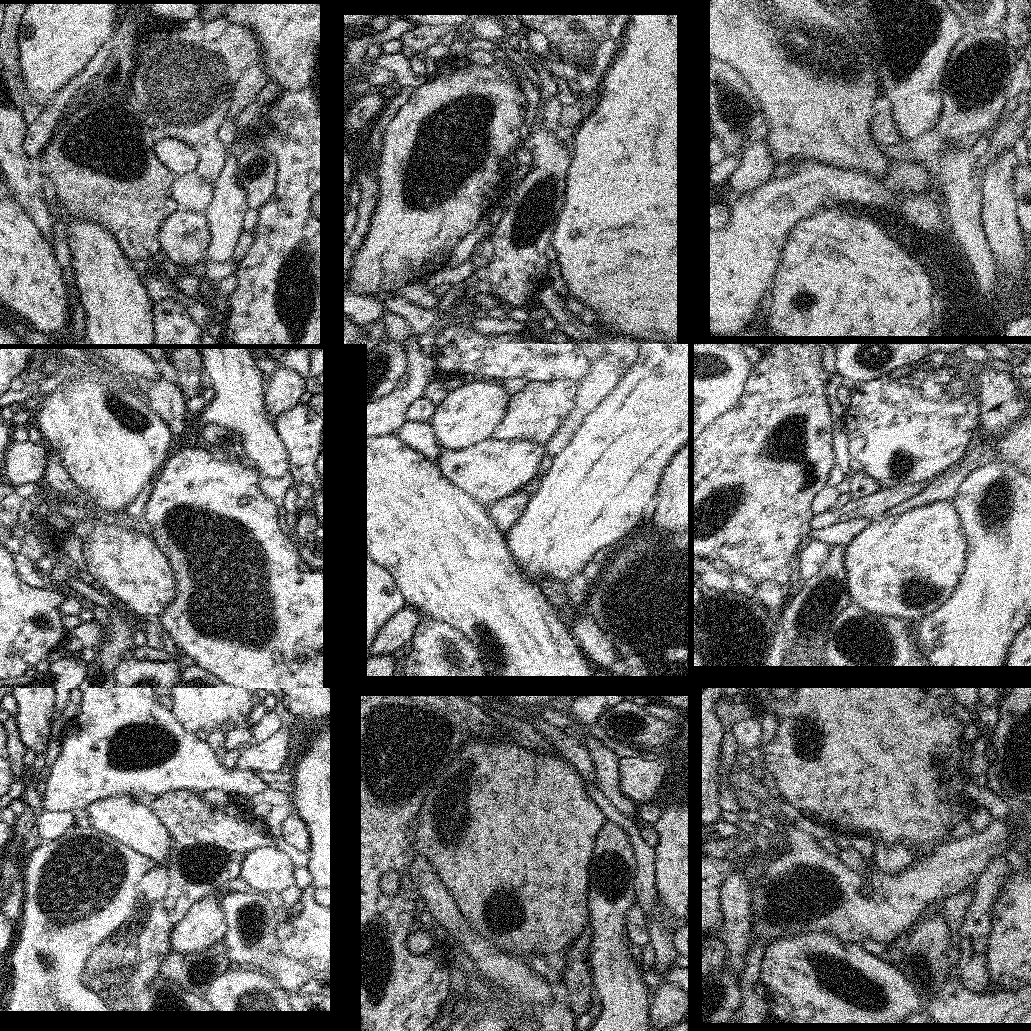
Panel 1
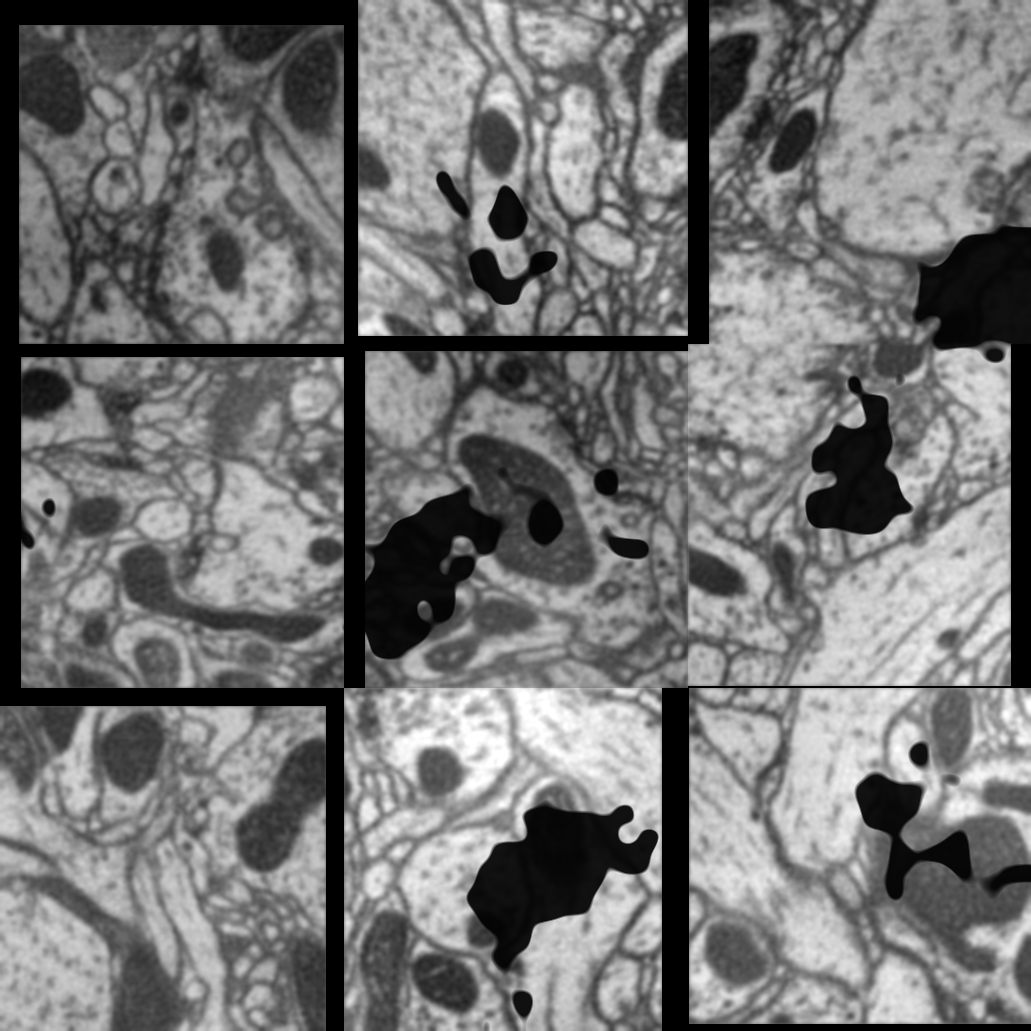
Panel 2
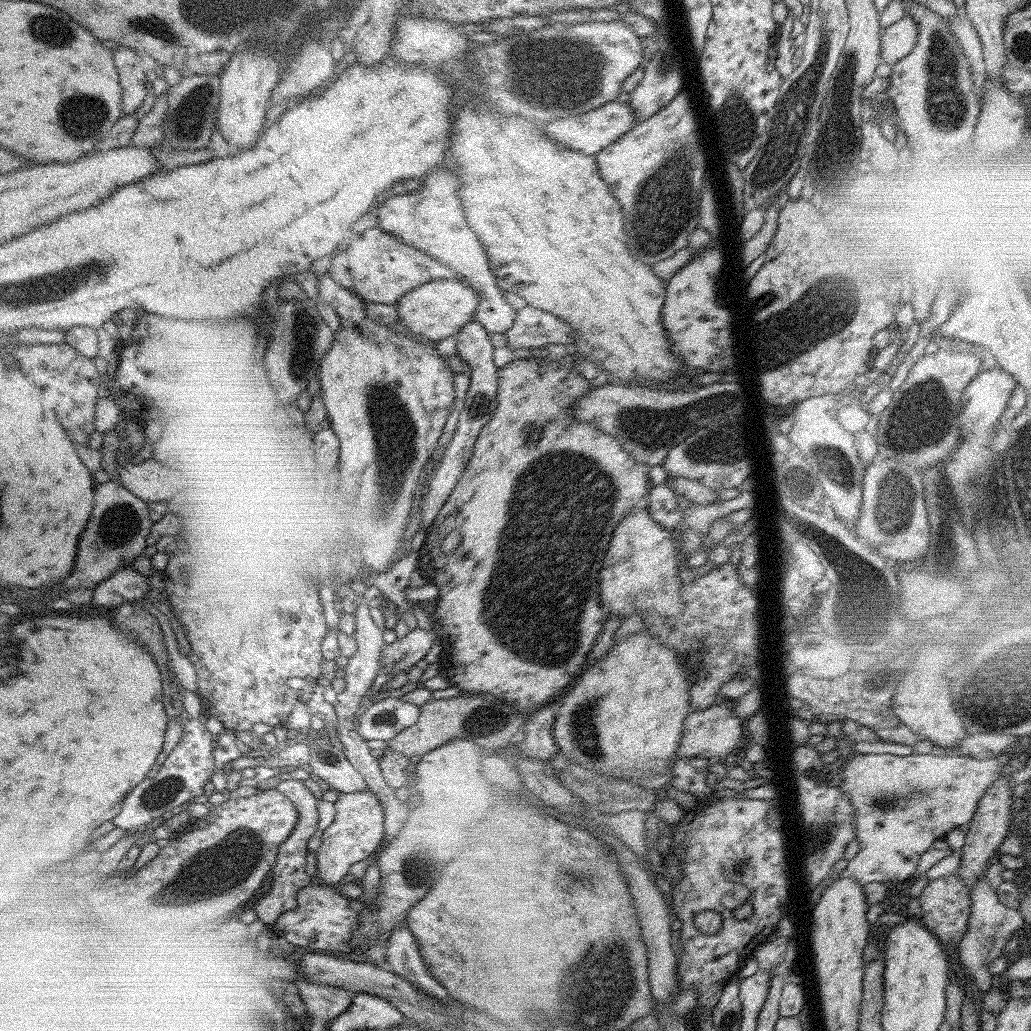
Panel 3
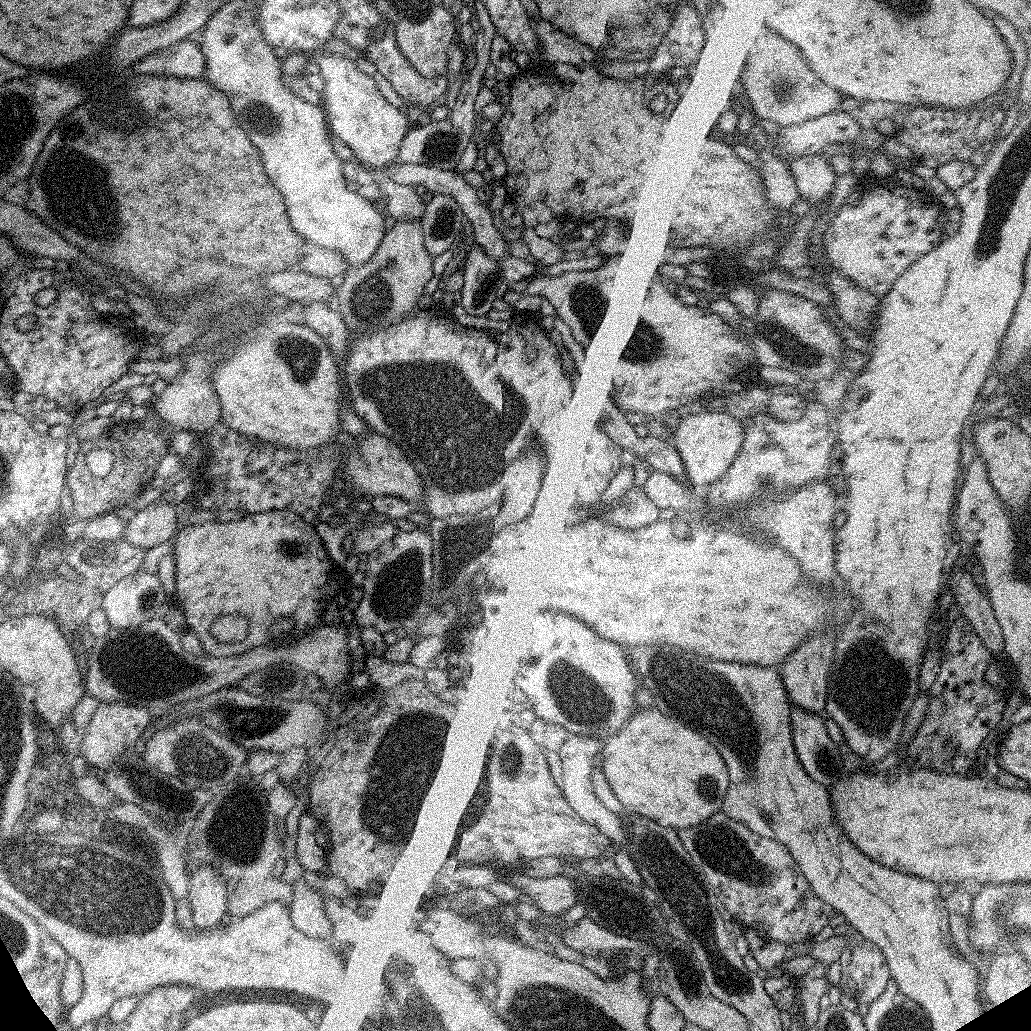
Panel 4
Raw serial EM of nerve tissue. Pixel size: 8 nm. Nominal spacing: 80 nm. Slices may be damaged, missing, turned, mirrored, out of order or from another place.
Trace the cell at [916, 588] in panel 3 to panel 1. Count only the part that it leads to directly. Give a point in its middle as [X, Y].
[206, 925]

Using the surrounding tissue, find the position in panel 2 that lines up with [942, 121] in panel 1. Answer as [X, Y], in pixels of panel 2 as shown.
[105, 792]

